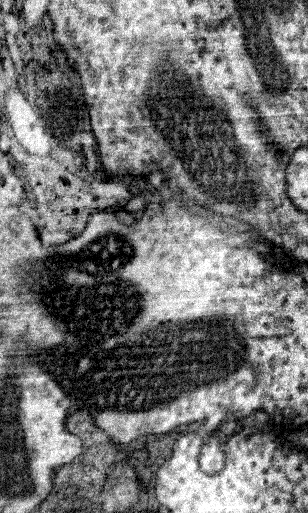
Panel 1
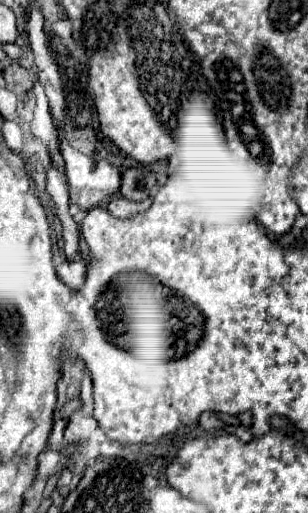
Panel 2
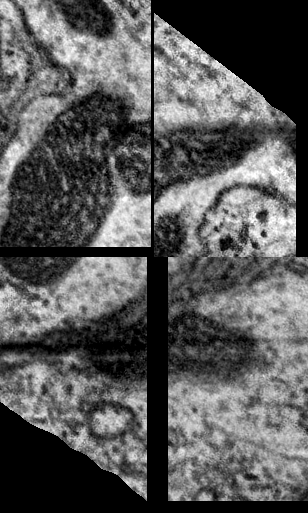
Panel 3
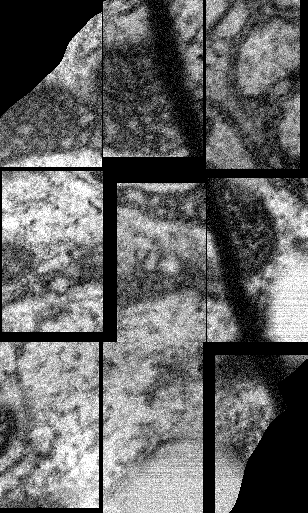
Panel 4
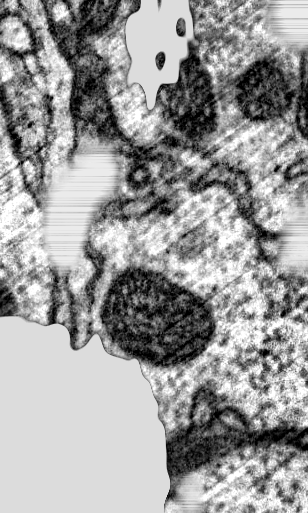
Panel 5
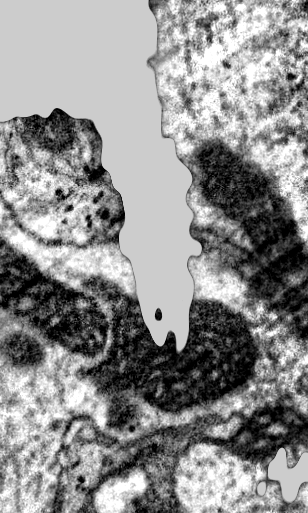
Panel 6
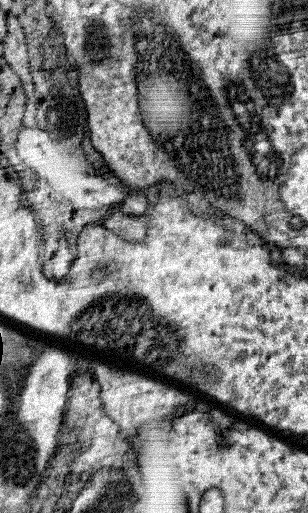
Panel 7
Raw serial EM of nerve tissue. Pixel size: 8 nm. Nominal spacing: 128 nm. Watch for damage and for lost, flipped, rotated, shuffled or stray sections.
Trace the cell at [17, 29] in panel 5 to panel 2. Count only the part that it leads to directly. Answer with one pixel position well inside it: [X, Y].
[1, 24]

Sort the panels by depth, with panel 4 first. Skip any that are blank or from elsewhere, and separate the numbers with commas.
4, 6, 3, 1, 7, 2, 5

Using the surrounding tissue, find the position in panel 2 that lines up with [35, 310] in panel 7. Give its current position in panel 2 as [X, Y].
[41, 290]

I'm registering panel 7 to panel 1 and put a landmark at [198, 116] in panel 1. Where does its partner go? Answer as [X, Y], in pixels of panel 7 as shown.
[196, 123]

